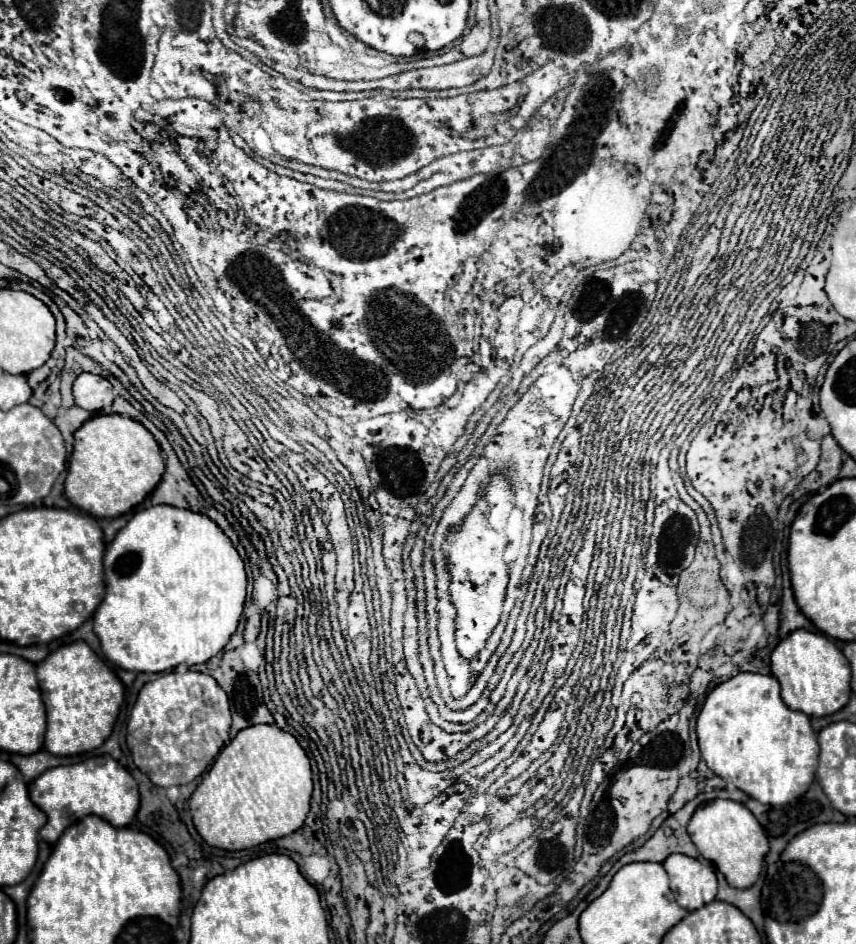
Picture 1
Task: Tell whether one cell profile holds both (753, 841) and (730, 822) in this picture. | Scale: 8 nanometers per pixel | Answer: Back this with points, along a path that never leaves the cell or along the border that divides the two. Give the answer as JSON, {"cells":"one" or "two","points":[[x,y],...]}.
{"cells":"one","points":[[736,840]]}

